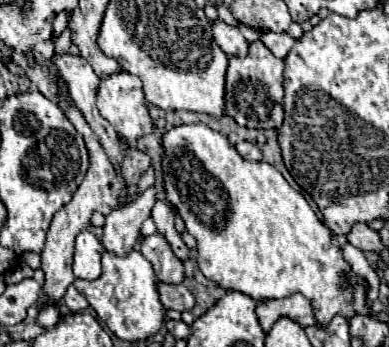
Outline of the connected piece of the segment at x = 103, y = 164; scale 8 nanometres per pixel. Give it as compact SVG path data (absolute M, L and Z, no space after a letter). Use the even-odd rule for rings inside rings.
M57 90L57 104L59 108L65 112L65 116L71 120L71 124L77 128L77 132L85 138L85 146L89 150L89 170L81 182L81 186L75 190L71 202L67 202L53 218L51 222L51 228L47 232L47 242L45 242L45 248L43 248L43 254L41 254L41 266L43 272L45 272L45 284L43 284L43 292L41 296L49 294L53 296L57 302L63 298L65 290L73 284L75 276L73 276L73 246L75 246L75 236L87 228L89 224L89 218L93 212L101 212L103 216L107 216L111 210L115 210L117 206L123 206L121 198L123 196L137 196L139 188L137 188L137 182L141 178L141 174L149 168L151 164L151 158L147 156L147 152L141 152L137 148L131 148L123 138L121 138L121 146L123 146L123 162L121 162L121 168L119 172L115 170L115 164L109 160L109 156L105 154L105 148L101 146L99 138L95 136L95 132L87 126L87 120L83 118L83 114L77 110L77 106L73 104L73 100L65 94L61 94L61 90ZM53 266L63 266L63 272L61 270L55 270Z

